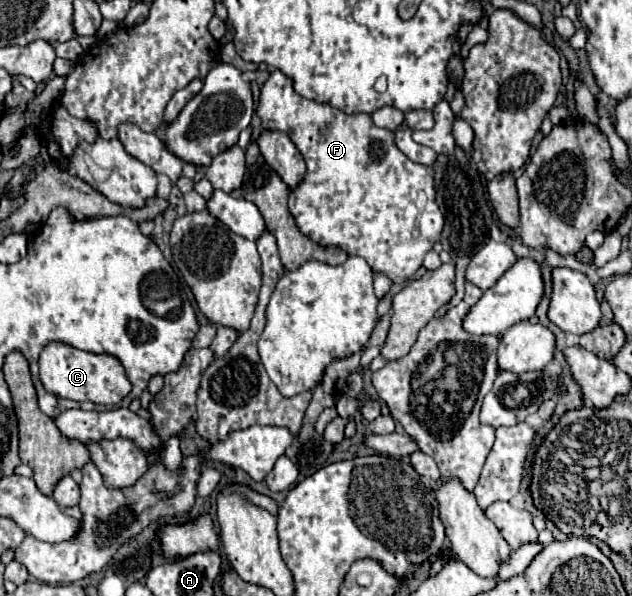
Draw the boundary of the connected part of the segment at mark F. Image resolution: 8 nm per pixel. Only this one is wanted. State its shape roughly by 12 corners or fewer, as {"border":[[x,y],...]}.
{"border":[[273,70],[257,116],[307,164],[297,228],[403,284],[439,240],[433,170]]}

